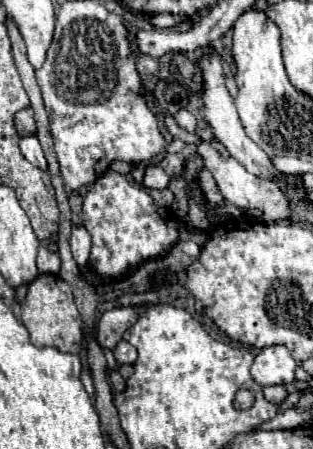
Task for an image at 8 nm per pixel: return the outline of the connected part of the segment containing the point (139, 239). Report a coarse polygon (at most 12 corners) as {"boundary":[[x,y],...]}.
{"boundary":[[106,170],[84,198],[92,266],[124,278],[168,254],[176,221]]}

